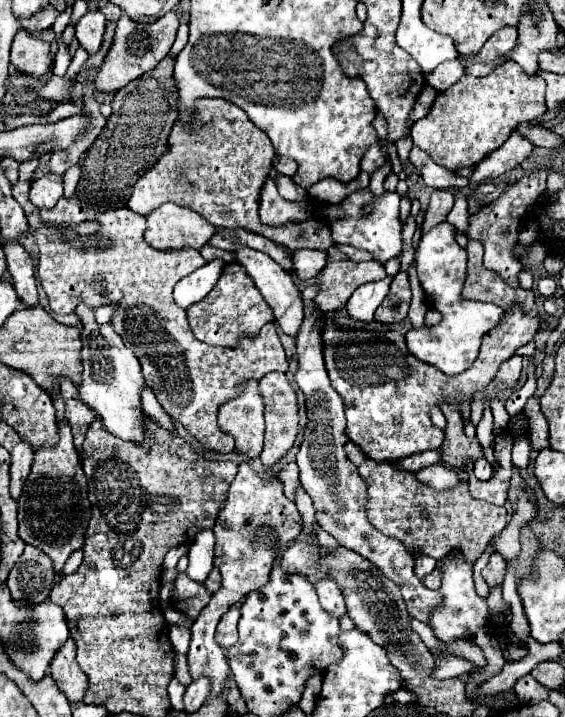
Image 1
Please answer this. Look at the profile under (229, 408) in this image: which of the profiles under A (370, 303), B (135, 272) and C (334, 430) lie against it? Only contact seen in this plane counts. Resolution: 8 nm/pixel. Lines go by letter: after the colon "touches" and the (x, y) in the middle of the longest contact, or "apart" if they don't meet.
A: apart
B: touches (226, 401)
C: apart

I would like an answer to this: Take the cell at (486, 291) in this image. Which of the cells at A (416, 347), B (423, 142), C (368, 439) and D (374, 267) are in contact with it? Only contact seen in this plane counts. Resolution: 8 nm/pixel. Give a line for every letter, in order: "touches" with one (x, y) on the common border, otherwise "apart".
A: touches (463, 284)
B: apart
C: touches (523, 307)
D: apart

